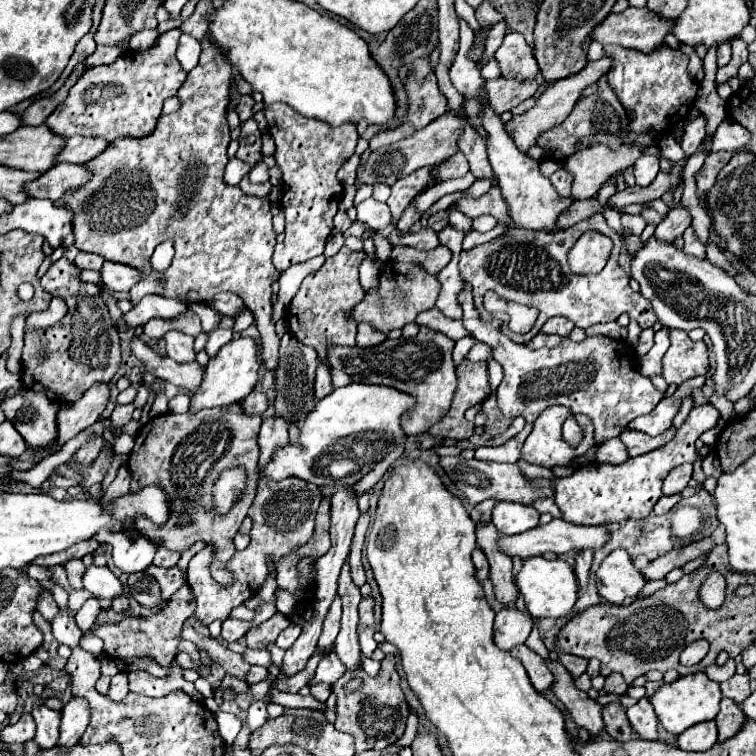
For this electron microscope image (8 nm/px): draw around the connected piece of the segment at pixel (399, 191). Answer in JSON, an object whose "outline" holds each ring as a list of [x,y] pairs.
{"outline":[[[424,167],[424,169],[418,169],[416,173],[410,173],[408,177],[402,177],[398,179],[394,185],[392,185],[392,195],[388,197],[388,207],[392,211],[404,211],[404,207],[420,193],[424,191],[426,187],[432,185],[432,177],[430,177],[430,169],[432,167]]]}

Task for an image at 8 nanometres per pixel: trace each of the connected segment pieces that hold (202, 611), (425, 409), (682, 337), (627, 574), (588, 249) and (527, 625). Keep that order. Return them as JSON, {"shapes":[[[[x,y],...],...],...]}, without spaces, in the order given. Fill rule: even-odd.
{"shapes":[[[[288,477],[288,481],[272,481],[272,485],[260,485],[256,499],[248,511],[248,517],[254,521],[254,527],[250,531],[252,541],[244,551],[234,553],[234,557],[228,563],[228,567],[234,571],[234,585],[228,589],[220,585],[212,585],[210,563],[216,551],[214,545],[204,547],[200,553],[196,553],[190,559],[188,585],[196,597],[194,617],[202,625],[210,625],[214,621],[226,621],[234,607],[254,597],[270,573],[268,561],[276,565],[280,557],[286,557],[288,553],[292,553],[296,545],[304,545],[304,541],[312,539],[316,509],[320,507],[320,501],[322,501],[320,489],[316,485],[308,485],[308,481],[300,481],[298,477]]],[[[420,327],[420,333],[412,339],[386,339],[382,345],[370,349],[332,347],[328,351],[328,359],[332,365],[332,385],[344,387],[354,381],[364,381],[374,385],[388,385],[414,395],[418,405],[402,417],[402,427],[408,435],[422,435],[432,425],[436,425],[436,421],[440,421],[440,417],[444,417],[450,409],[452,393],[456,389],[456,367],[452,363],[452,349],[452,339],[428,327]]],[[[673,329],[669,331],[670,349],[662,357],[662,377],[668,385],[680,385],[686,379],[696,375],[706,375],[710,367],[708,347],[704,341],[694,342],[684,330]]],[[[624,549],[612,551],[596,571],[598,593],[604,601],[612,605],[622,605],[634,601],[648,579],[632,565]]],[[[586,231],[580,235],[580,241],[568,251],[568,265],[576,275],[600,273],[612,253],[612,239],[608,235]]],[[[508,605],[498,611],[494,621],[494,643],[510,651],[516,645],[524,645],[532,631],[532,617],[528,611],[518,609],[516,605]]]]}

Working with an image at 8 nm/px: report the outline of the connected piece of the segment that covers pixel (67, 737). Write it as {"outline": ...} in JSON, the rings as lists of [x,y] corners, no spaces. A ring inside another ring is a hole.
{"outline":[[[70,697],[70,701],[62,709],[58,745],[64,745],[64,747],[74,745],[84,735],[88,721],[90,721],[88,703],[82,697]]]}

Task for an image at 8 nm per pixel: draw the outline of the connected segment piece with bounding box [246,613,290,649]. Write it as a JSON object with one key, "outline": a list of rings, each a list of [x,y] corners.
{"outline":[[[274,613],[268,621],[252,627],[246,633],[246,645],[250,649],[266,649],[270,643],[276,641],[276,637],[290,625],[290,619],[282,613]]]}

